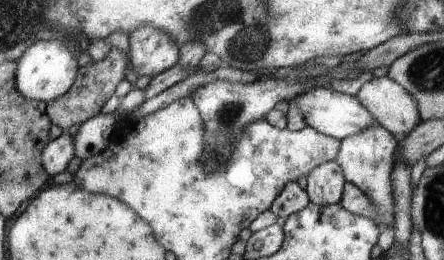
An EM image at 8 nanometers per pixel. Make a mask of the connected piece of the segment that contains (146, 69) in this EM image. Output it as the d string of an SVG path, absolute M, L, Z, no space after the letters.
M144 23L144 27L130 35L129 43L128 57L132 69L141 77L162 74L179 61L179 44L171 35L152 25Z

